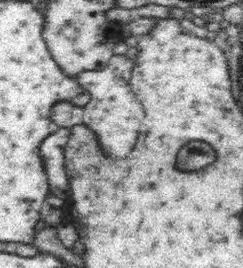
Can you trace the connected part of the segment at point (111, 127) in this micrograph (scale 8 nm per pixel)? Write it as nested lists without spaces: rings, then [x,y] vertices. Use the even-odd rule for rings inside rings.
[[[115,55],[111,57],[104,69],[80,72],[75,76],[75,80],[89,91],[88,103],[83,106],[73,106],[67,101],[59,101],[51,108],[51,120],[59,127],[69,128],[73,124],[87,125],[95,135],[99,136],[99,142],[103,144],[103,150],[109,156],[113,158],[127,156],[139,138],[139,126],[145,116],[145,112],[141,112],[141,102],[135,100],[133,98],[135,94],[131,92],[130,80],[133,67],[133,59],[125,55]]]

